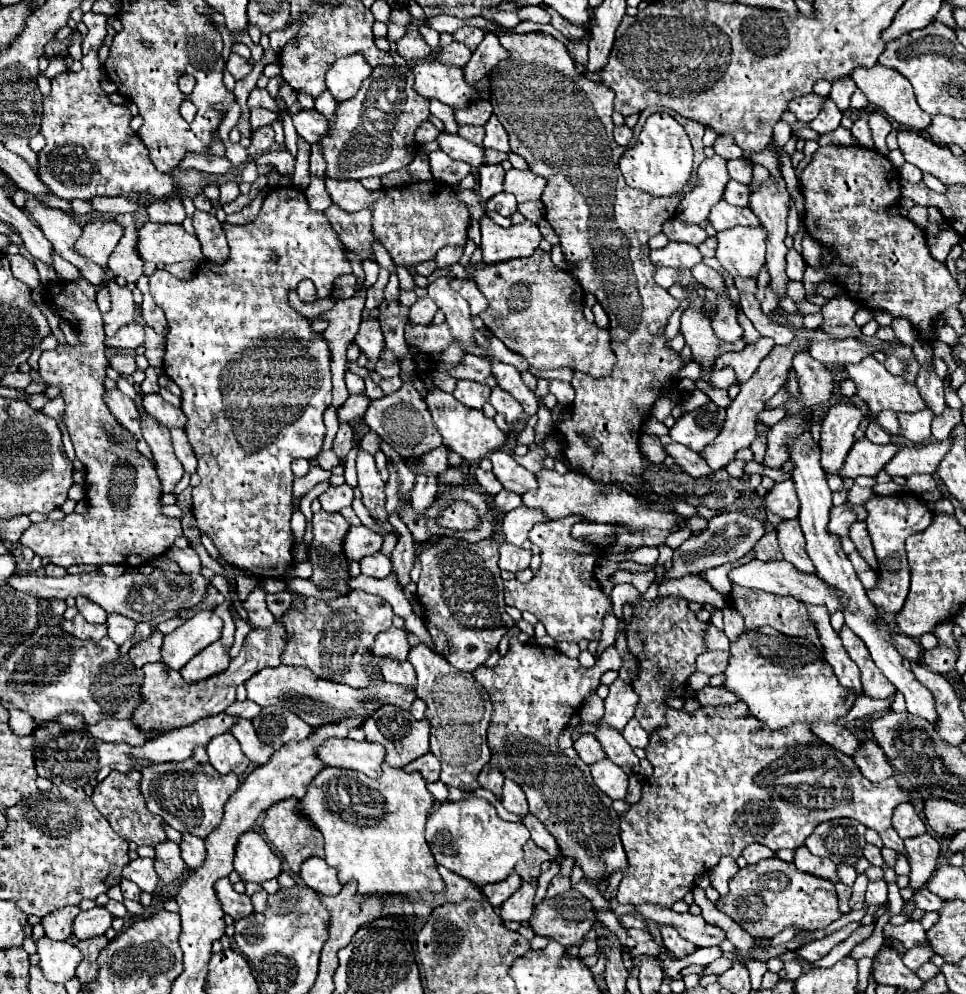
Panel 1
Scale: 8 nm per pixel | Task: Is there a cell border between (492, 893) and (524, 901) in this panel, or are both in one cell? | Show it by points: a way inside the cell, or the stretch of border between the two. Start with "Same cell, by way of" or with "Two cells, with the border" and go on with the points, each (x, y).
Two cells, with the border (500, 907), (510, 896), (512, 896), (512, 894), (514, 894), (514, 892), (516, 892), (516, 890), (520, 889), (521, 883), (523, 881)

